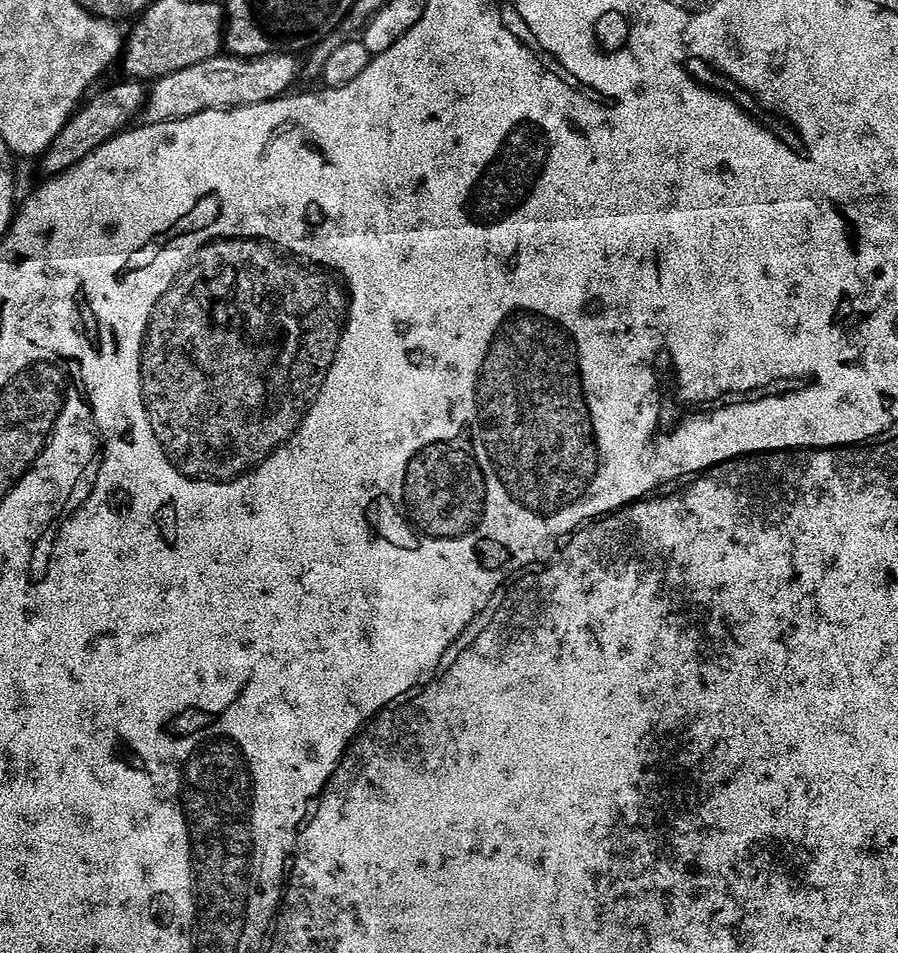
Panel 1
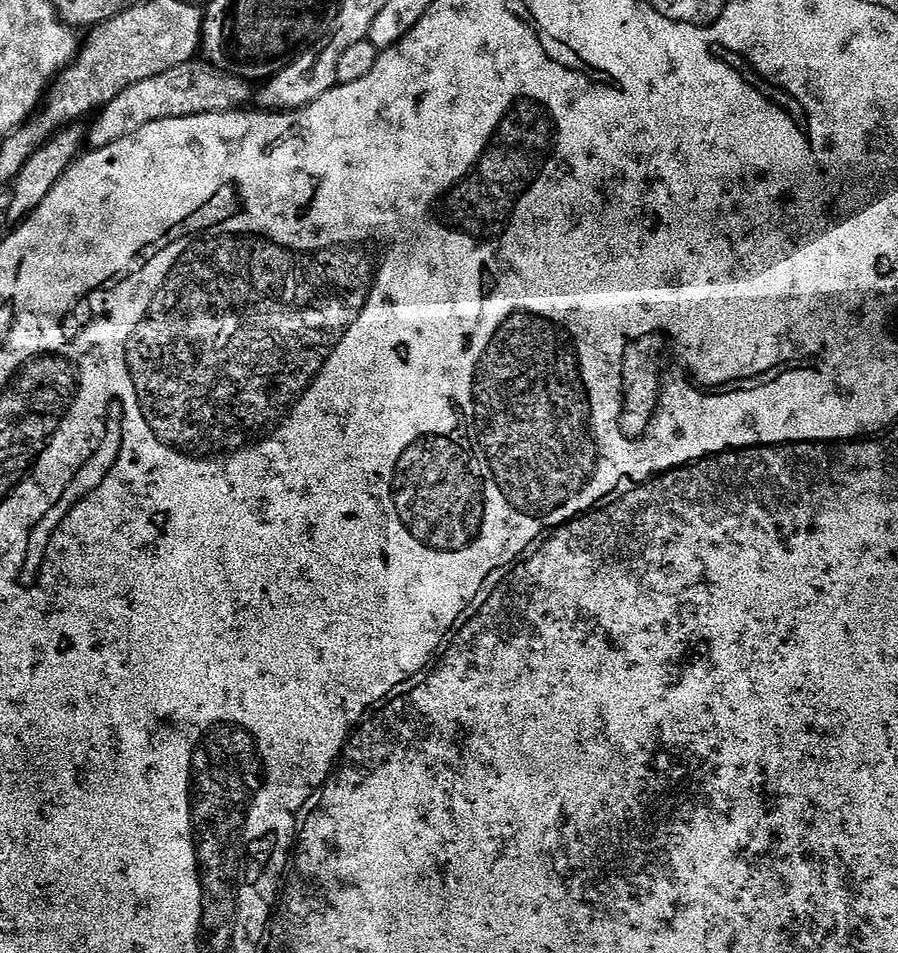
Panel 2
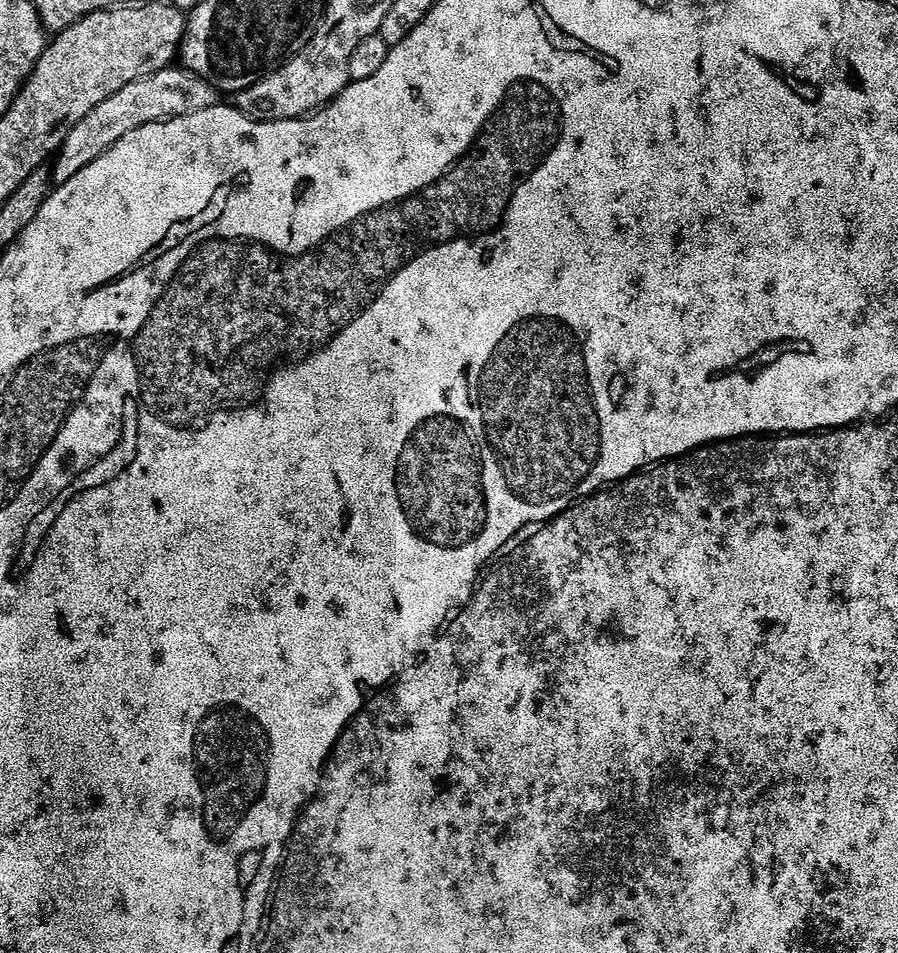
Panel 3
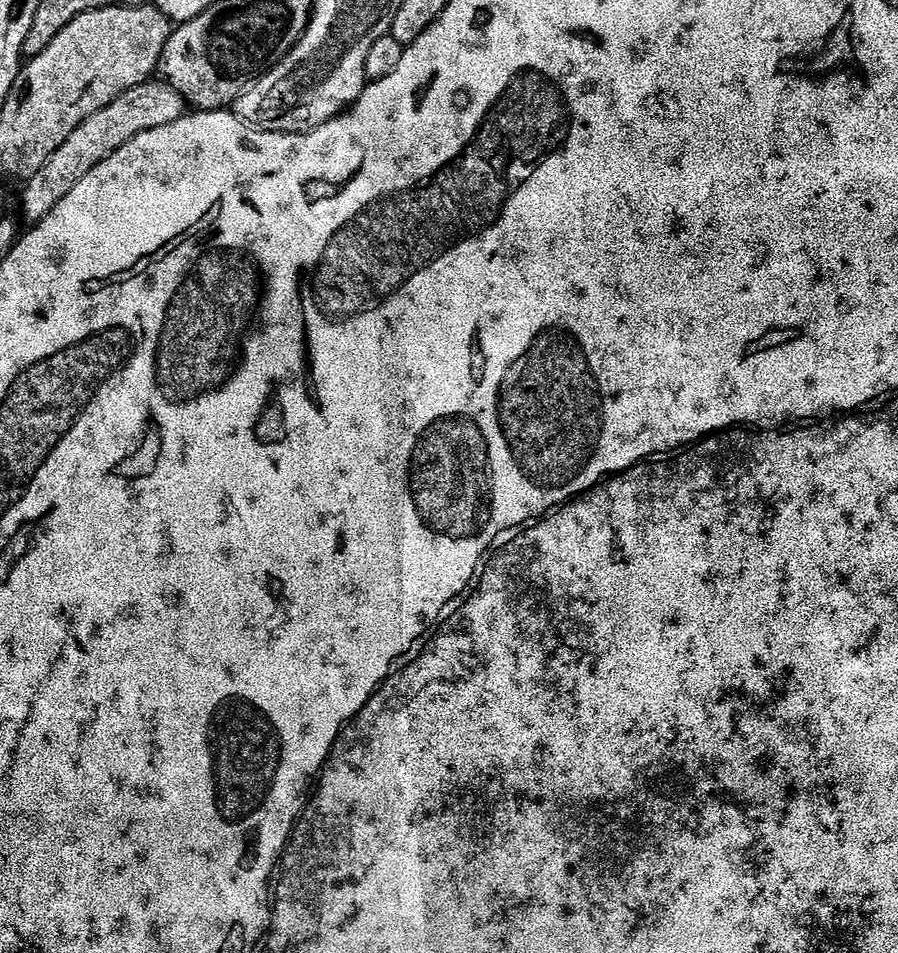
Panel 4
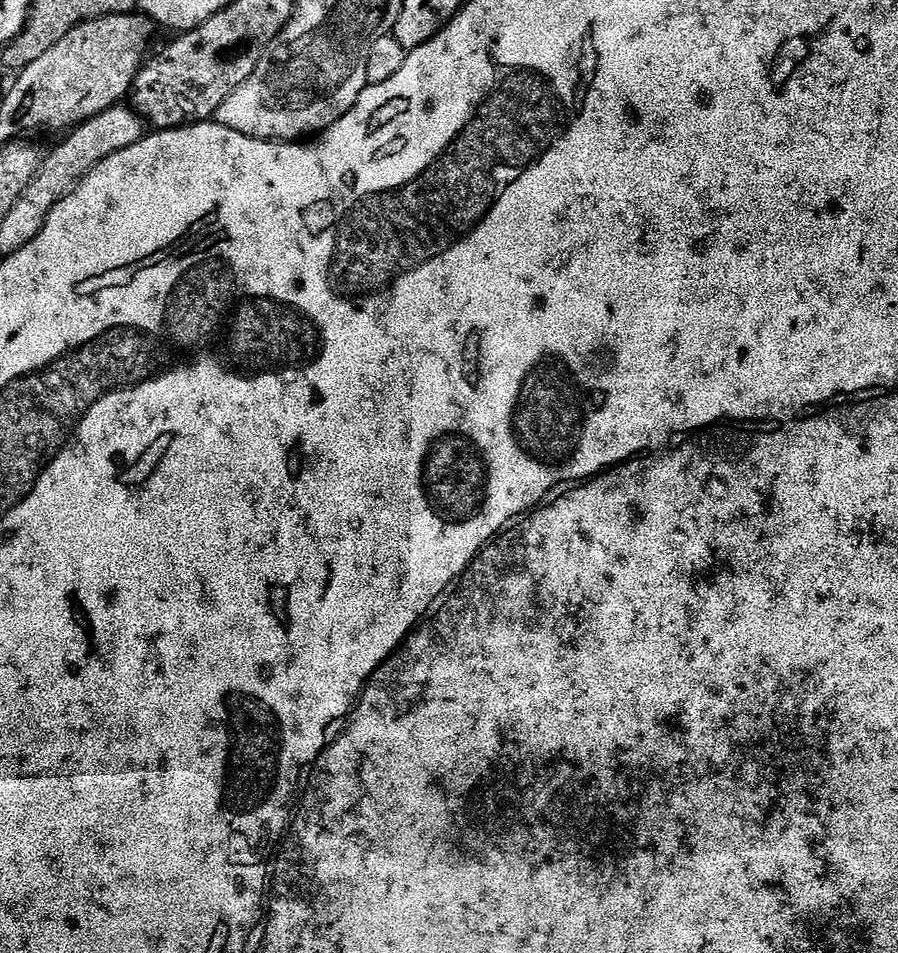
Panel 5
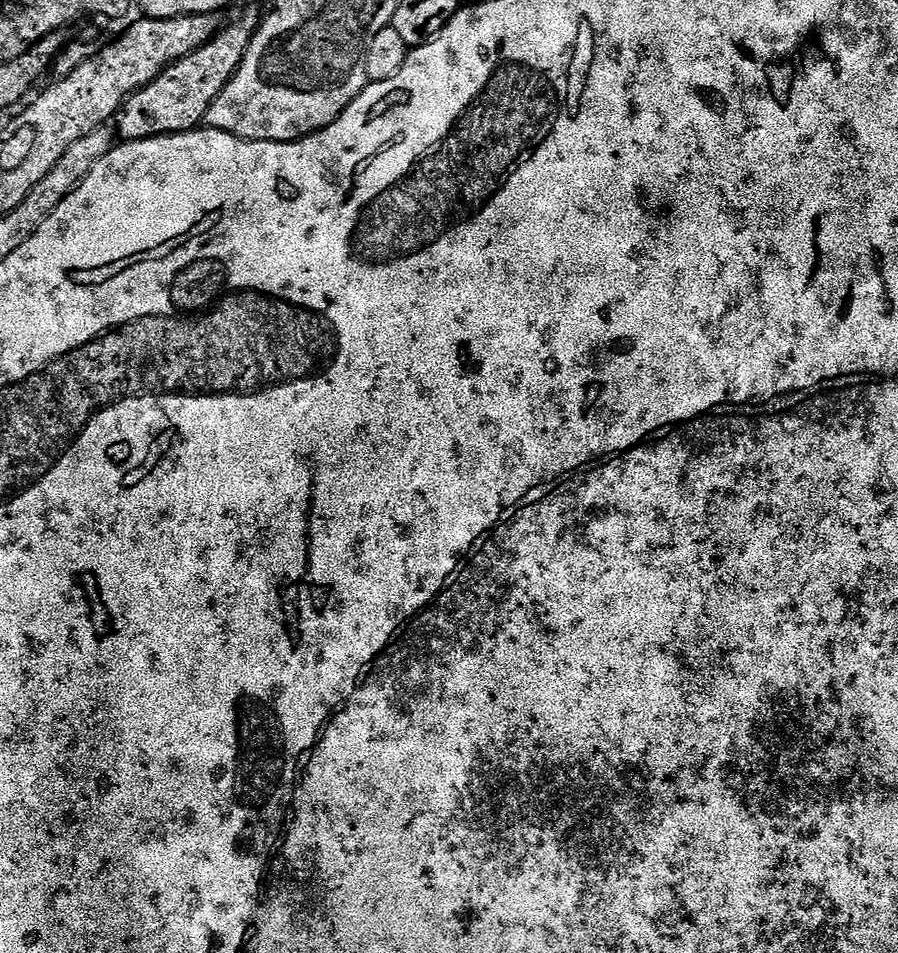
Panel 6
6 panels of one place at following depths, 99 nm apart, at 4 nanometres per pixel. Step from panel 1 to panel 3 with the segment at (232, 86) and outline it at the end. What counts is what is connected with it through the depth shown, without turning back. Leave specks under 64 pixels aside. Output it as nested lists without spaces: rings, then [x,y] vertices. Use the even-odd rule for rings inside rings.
[[[182,66],[164,68],[158,74],[147,76],[138,82],[130,82],[130,86],[122,86],[118,94],[106,98],[106,102],[99,104],[95,110],[90,110],[90,114],[86,114],[86,118],[82,118],[82,122],[78,122],[78,126],[70,130],[66,142],[56,153],[51,165],[52,184],[65,184],[76,174],[86,170],[90,162],[98,162],[98,158],[102,158],[102,154],[106,154],[110,146],[122,142],[122,138],[126,138],[130,130],[210,110],[217,107],[221,100],[221,93],[217,92],[214,86],[210,86],[210,82],[198,78],[198,74],[188,72]]]

